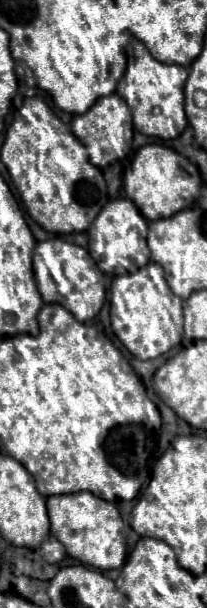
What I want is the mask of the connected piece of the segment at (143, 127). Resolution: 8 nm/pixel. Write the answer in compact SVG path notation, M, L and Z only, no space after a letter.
M135 38L131 46L133 58L125 70L125 76L117 84L117 94L129 104L133 112L133 124L141 134L157 136L163 140L177 138L187 126L187 118L183 112L183 84L187 82L187 68L157 62Z

